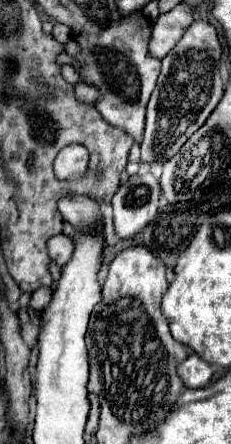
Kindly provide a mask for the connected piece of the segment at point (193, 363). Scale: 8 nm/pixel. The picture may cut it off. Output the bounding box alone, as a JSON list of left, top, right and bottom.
[178,354,212,388]

